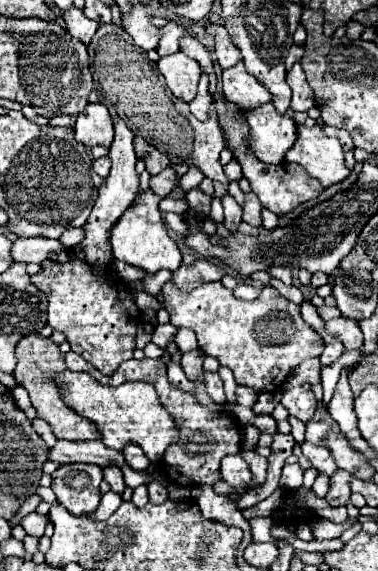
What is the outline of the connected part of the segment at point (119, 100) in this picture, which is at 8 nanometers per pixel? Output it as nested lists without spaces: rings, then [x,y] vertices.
[[[114,22],[102,24],[98,28],[94,40],[88,46],[88,54],[94,88],[98,90],[100,102],[110,110],[110,114],[120,116],[132,132],[164,152],[172,164],[188,164],[200,168],[206,178],[212,178],[216,198],[226,194],[228,180],[220,166],[220,152],[225,147],[225,140],[214,114],[214,102],[210,104],[208,120],[202,122],[192,116],[188,104],[172,96],[172,92],[164,84],[164,76],[158,72],[158,68],[154,68],[154,62],[150,64],[146,52],[140,50],[130,40],[126,30],[116,26]]]

